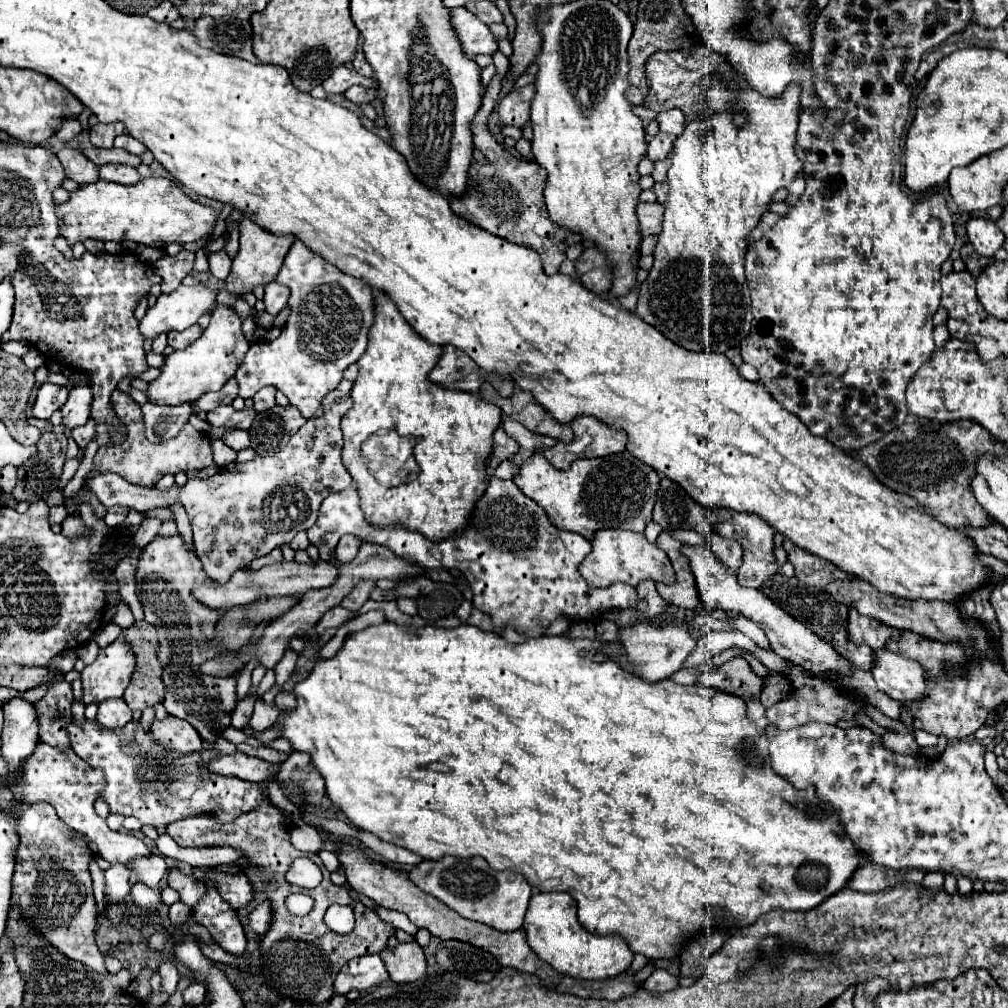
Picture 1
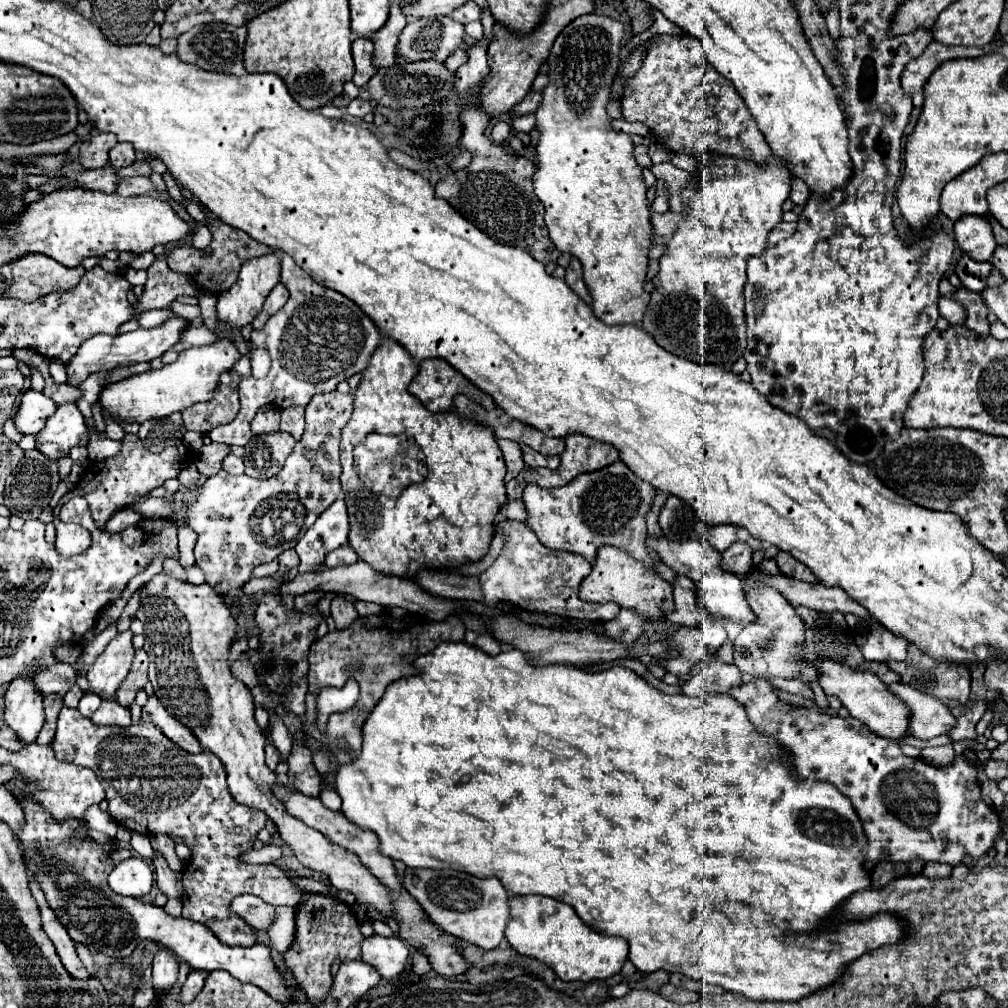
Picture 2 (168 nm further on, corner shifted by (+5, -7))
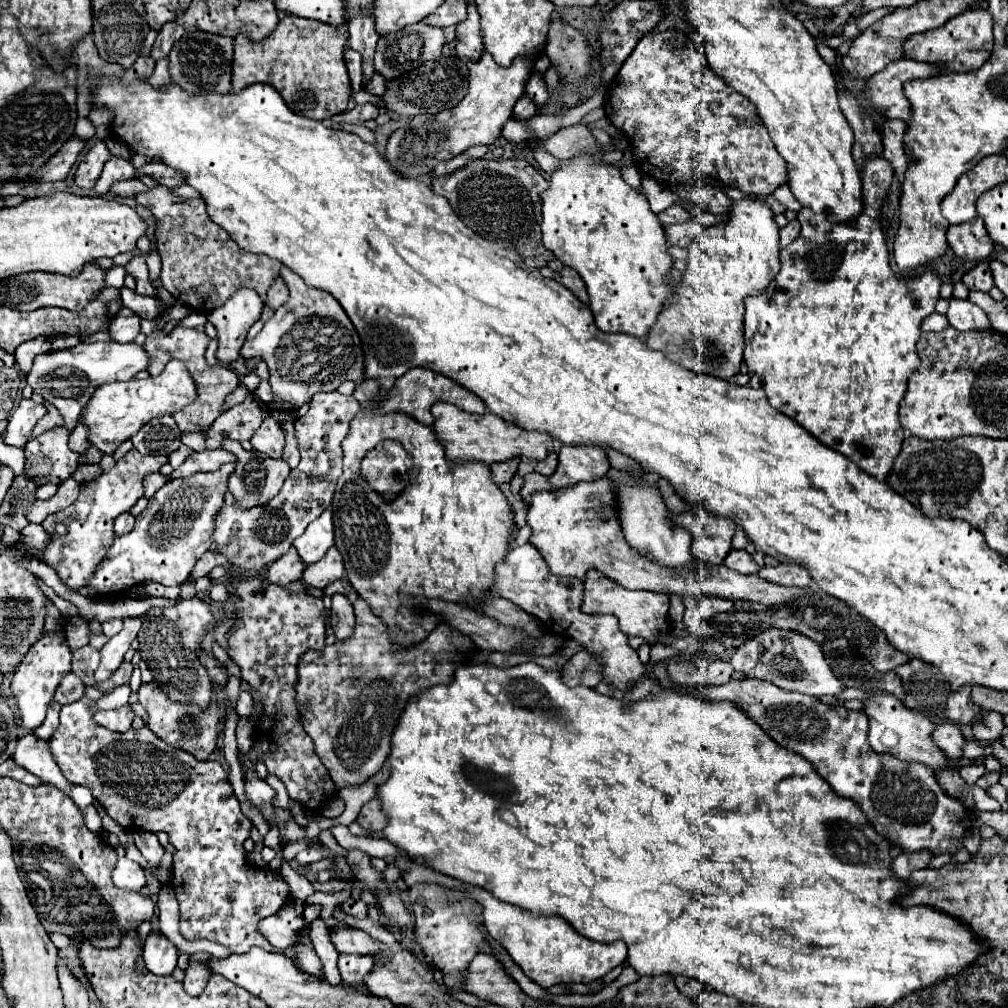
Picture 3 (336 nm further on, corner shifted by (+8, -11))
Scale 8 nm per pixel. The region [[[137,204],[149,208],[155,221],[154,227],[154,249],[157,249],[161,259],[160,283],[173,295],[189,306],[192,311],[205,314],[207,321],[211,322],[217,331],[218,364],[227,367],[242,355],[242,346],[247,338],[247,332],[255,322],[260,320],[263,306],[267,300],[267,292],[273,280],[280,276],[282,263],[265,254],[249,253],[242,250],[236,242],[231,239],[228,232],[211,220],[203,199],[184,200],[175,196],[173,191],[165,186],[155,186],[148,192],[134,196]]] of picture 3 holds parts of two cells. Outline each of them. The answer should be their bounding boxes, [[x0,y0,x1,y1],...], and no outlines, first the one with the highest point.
[[134,186,281,315],[206,288,263,367]]

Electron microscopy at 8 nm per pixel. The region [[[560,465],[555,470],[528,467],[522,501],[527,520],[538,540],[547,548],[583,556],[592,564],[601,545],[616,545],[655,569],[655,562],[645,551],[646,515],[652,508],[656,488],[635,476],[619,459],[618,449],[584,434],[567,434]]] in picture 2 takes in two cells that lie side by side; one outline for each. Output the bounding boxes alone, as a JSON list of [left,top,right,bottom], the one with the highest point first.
[[525,434,619,488],[522,459,656,569]]

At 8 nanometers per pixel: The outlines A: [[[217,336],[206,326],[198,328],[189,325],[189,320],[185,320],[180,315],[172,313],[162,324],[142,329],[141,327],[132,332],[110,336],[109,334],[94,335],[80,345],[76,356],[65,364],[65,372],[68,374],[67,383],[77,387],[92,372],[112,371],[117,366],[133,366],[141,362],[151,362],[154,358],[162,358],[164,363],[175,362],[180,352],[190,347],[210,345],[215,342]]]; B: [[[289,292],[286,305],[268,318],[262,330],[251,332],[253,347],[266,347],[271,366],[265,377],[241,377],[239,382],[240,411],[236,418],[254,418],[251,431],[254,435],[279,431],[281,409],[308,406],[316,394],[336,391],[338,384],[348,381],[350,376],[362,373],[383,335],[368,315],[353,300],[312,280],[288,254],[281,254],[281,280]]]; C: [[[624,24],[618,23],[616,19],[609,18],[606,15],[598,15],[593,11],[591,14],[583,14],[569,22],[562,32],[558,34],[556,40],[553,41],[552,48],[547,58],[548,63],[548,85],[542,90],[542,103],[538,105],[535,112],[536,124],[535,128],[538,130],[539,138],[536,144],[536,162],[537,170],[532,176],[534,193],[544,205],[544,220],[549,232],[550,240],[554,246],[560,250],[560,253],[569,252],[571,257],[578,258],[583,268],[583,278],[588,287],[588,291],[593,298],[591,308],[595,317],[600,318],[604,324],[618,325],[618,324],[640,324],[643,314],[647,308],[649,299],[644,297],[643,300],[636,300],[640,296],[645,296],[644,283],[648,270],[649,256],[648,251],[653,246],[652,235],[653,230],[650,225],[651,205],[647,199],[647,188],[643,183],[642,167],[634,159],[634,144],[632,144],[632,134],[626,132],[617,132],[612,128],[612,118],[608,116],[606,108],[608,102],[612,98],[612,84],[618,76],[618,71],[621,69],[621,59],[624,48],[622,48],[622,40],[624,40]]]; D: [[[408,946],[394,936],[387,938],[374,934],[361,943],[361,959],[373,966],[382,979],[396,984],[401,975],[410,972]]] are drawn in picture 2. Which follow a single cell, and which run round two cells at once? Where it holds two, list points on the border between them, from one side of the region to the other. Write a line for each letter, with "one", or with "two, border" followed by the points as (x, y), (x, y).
A: two, border (189, 325), (181, 333), (177, 341), (160, 357)
B: two, border (280, 409), (274, 405), (261, 406), (253, 415), (254, 417)
C: one
D: one

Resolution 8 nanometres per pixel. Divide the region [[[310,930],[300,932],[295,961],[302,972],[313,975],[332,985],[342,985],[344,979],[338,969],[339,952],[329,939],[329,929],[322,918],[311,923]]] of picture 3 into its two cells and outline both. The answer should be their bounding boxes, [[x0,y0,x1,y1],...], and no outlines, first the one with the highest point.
[[308,918,344,985],[294,930,325,981]]

